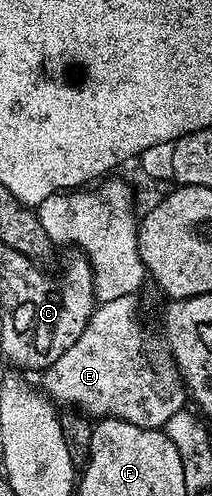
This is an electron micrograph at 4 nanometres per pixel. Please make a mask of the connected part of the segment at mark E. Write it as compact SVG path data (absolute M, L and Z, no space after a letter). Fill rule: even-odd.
M129 295L96 305L85 332L77 336L77 341L61 355L61 360L42 371L41 390L52 403L63 408L74 408L95 420L120 418L146 430L163 428L174 413L188 405L187 388L183 385L182 376L176 371L175 361L170 353L163 348L152 354L147 351L147 338L143 335L142 324L139 323L138 300L136 295Z

